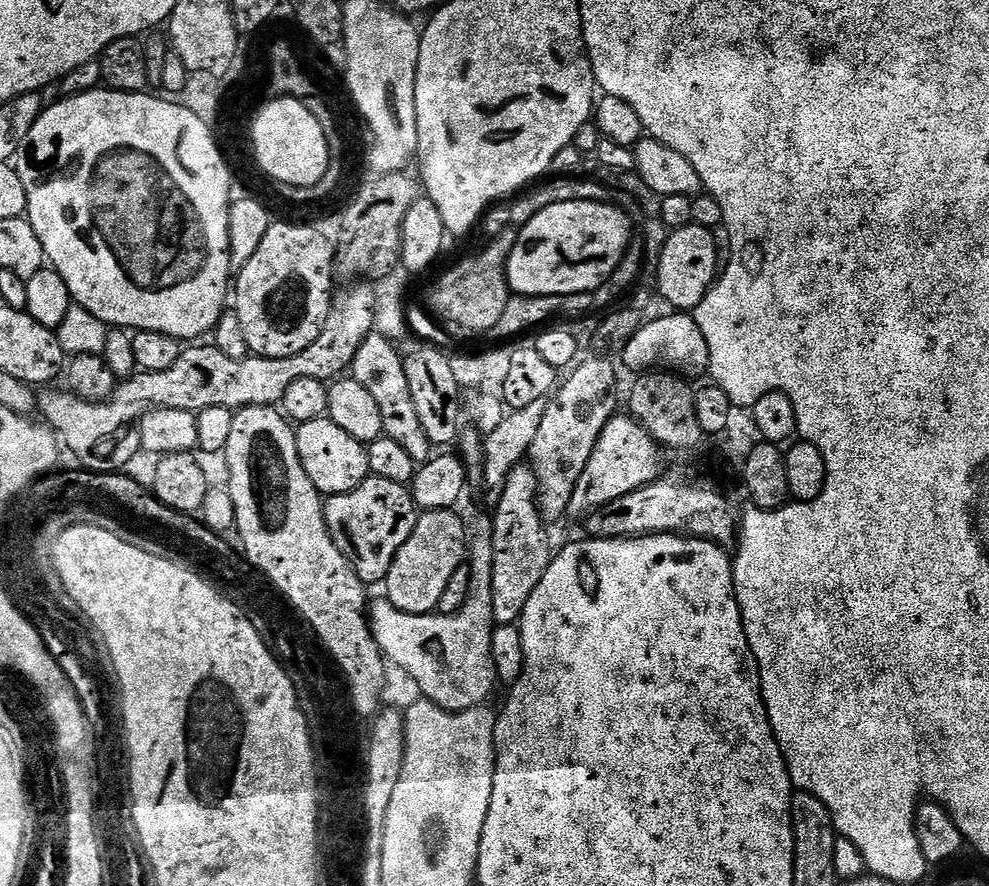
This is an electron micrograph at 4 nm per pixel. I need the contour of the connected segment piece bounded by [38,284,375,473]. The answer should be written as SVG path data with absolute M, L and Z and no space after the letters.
M360 284L358 288L352 288L349 292L344 292L335 297L332 309L328 315L327 320L324 321L324 329L322 334L318 334L318 338L314 338L314 342L310 342L310 346L306 346L306 350L302 350L302 354L296 354L290 358L284 358L282 360L266 360L263 356L247 355L244 360L234 361L215 346L209 346L209 348L196 348L200 346L188 346L181 351L178 362L174 362L174 366L170 366L170 370L158 370L157 372L141 372L137 371L135 374L128 377L128 379L121 379L116 385L116 389L112 391L111 400L103 400L102 402L90 402L84 400L80 396L75 396L73 392L67 390L61 390L61 392L48 392L52 390L44 390L39 393L38 396L38 412L39 415L44 415L43 423L47 425L49 429L59 439L68 446L69 450L76 455L76 460L81 469L91 472L117 472L124 470L128 463L135 458L136 455L141 455L142 449L140 446L140 434L139 431L134 430L139 425L140 420L148 412L153 412L155 408L165 408L166 410L186 410L187 412L201 413L211 408L230 408L233 410L239 410L241 408L267 408L269 406L279 405L280 399L286 394L286 390L290 390L290 386L294 386L294 382L298 382L300 378L314 378L315 380L322 380L325 382L335 381L337 378L343 377L345 373L351 369L354 358L358 354L358 350L362 346L362 342L373 331L373 324L375 322L375 294L371 287Z

